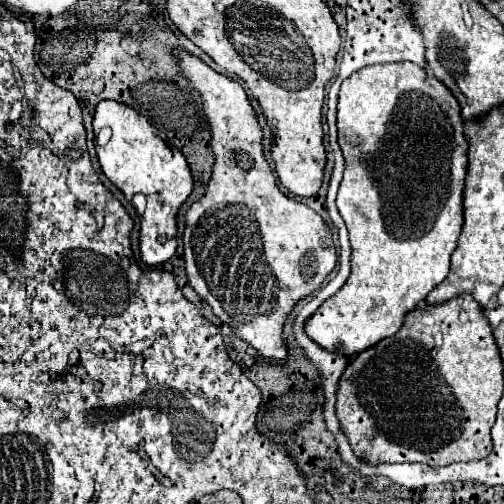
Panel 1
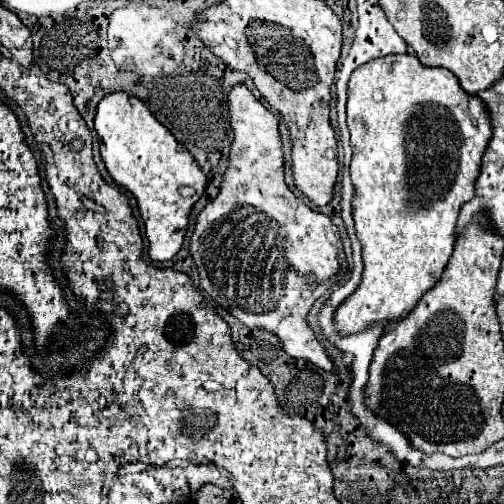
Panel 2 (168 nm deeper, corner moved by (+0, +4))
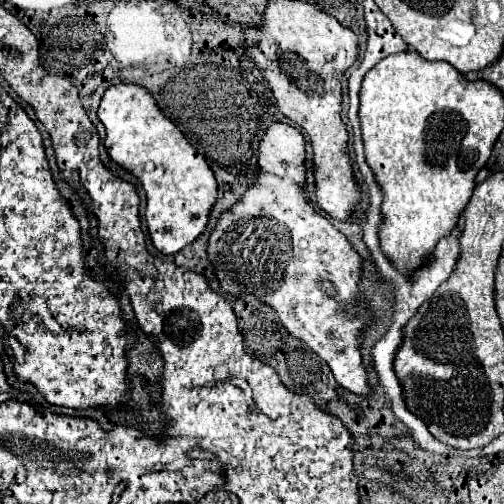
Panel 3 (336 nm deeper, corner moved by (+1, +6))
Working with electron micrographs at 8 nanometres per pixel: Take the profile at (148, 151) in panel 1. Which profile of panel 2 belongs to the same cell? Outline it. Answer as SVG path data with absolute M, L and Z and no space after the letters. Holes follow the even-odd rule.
M125 92L107 94L95 114L95 130L99 134L101 158L111 178L129 190L139 206L149 240L149 258L155 262L171 260L183 244L187 230L187 216L193 204L201 198L205 188L205 174L193 160L189 150L175 140L175 136L155 120L149 108ZM179 186L189 186L191 196L183 198Z

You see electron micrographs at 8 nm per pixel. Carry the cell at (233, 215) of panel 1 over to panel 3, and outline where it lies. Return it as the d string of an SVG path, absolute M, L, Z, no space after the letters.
M272 124L266 132L266 138L260 142L260 174L254 176L254 184L242 196L242 202L234 204L228 212L224 212L218 220L216 230L208 242L208 260L216 268L216 276L224 292L232 294L242 288L250 288L250 284L258 284L258 274L266 274L262 278L262 286L266 292L278 292L278 300L270 300L270 306L278 312L278 318L286 326L286 330L304 340L320 358L326 360L330 366L336 382L358 394L370 396L372 390L368 386L366 368L362 364L360 354L360 338L366 326L372 320L368 308L356 308L358 298L358 280L362 274L364 260L358 252L350 246L346 236L338 232L322 214L314 210L314 206L304 196L306 184L306 150L304 150L304 136L290 124Z

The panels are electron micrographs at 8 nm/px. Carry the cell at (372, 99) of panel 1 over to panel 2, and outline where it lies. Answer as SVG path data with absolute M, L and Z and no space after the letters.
M413 54L375 58L359 66L347 86L347 126L353 148L351 182L355 190L351 204L365 268L357 290L335 310L333 328L337 336L363 332L377 322L399 322L435 286L451 258L459 210L473 198L481 156L491 140L489 112L483 100L463 92L449 70L427 68Z

